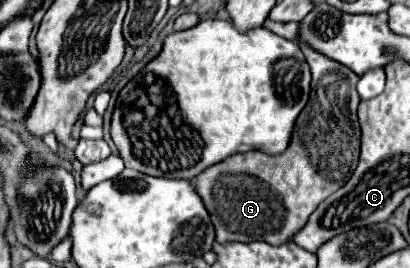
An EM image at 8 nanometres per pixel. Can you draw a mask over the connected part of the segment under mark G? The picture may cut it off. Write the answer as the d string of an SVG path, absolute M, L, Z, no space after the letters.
M302 48L302 52L312 72L310 100L294 124L294 132L288 148L276 156L264 152L232 154L226 160L206 168L204 172L200 172L190 180L190 184L194 184L194 190L206 204L218 242L264 240L272 246L286 244L288 240L294 238L296 232L300 232L306 226L308 216L318 208L318 204L324 202L338 188L342 188L350 180L354 168L358 166L358 156L360 156L360 124L358 124L360 96L356 92L358 76L342 64L334 64L318 52L310 52L310 48Z

